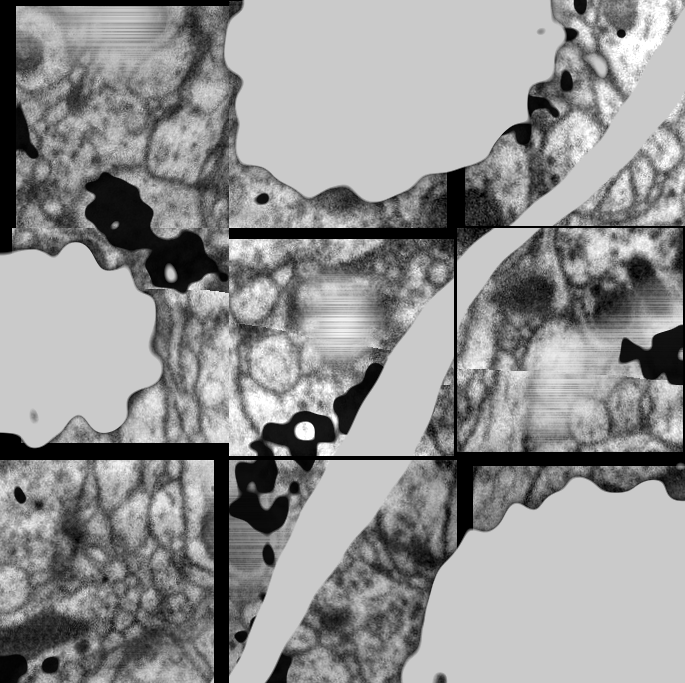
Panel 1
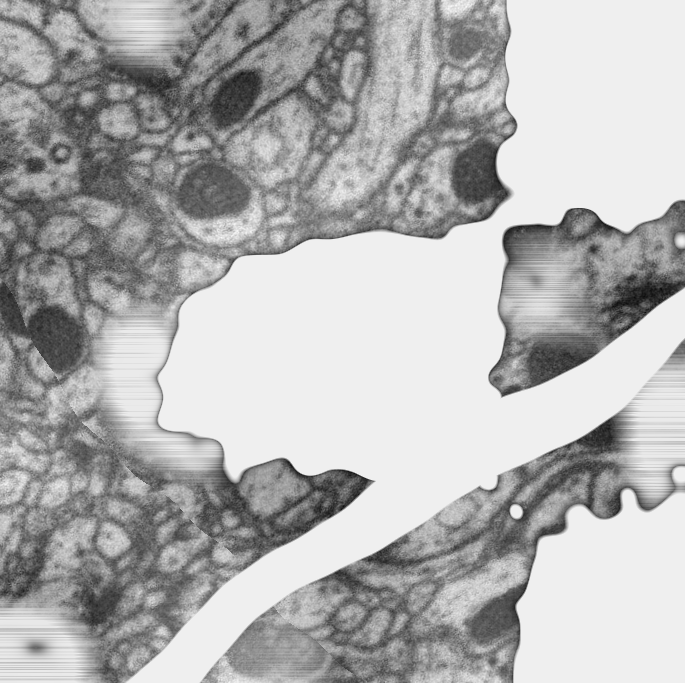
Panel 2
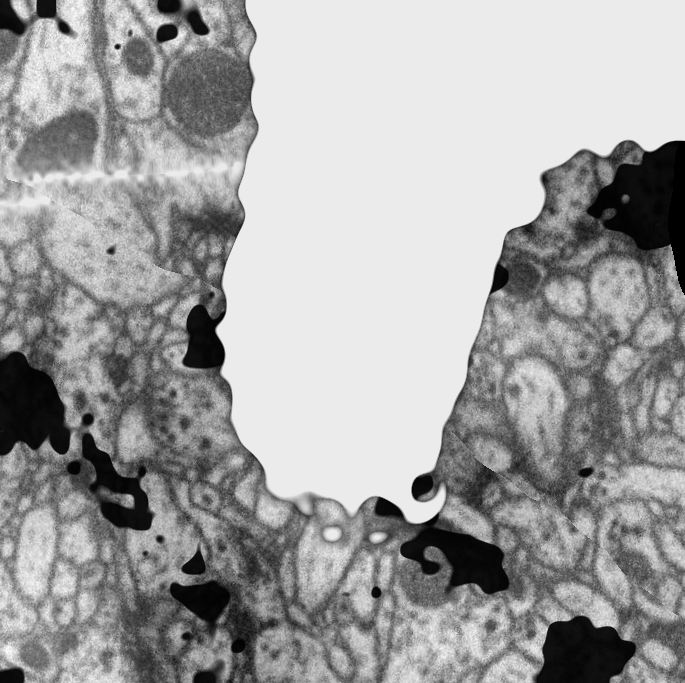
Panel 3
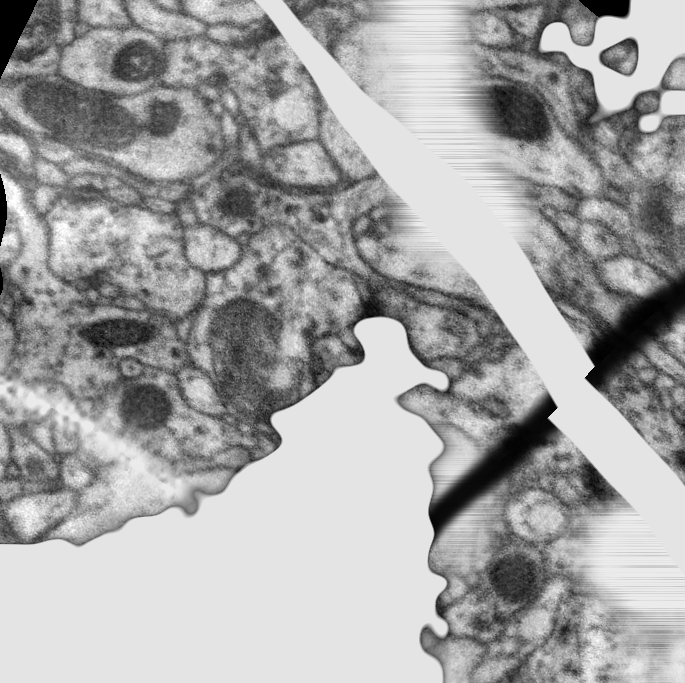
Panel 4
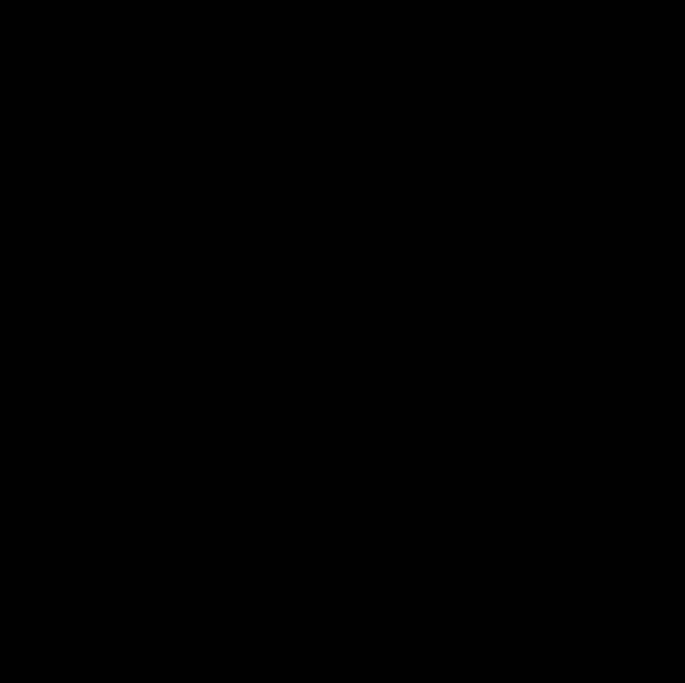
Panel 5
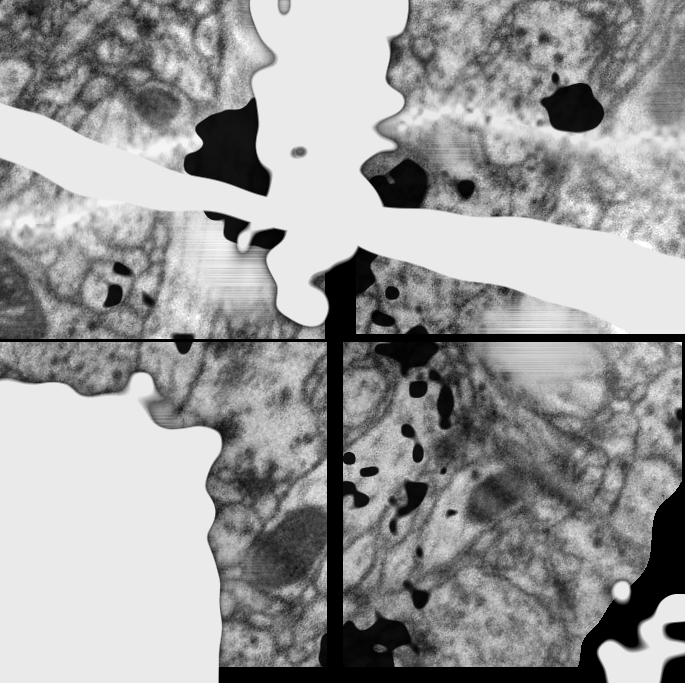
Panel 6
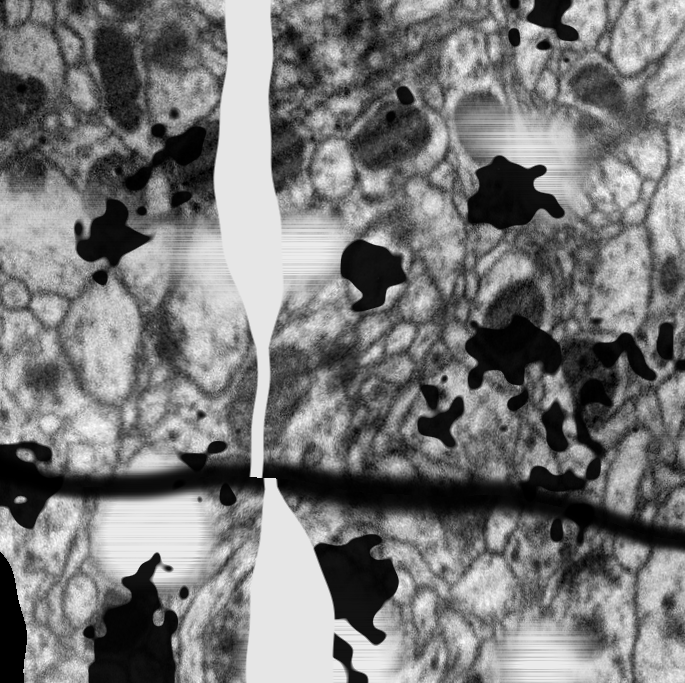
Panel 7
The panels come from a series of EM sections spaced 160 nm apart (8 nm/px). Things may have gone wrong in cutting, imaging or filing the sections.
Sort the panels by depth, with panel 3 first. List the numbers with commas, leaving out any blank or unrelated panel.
3, 1, 6, 4, 2, 7

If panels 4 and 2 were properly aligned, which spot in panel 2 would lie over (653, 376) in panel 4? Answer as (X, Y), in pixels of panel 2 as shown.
(70, 498)

